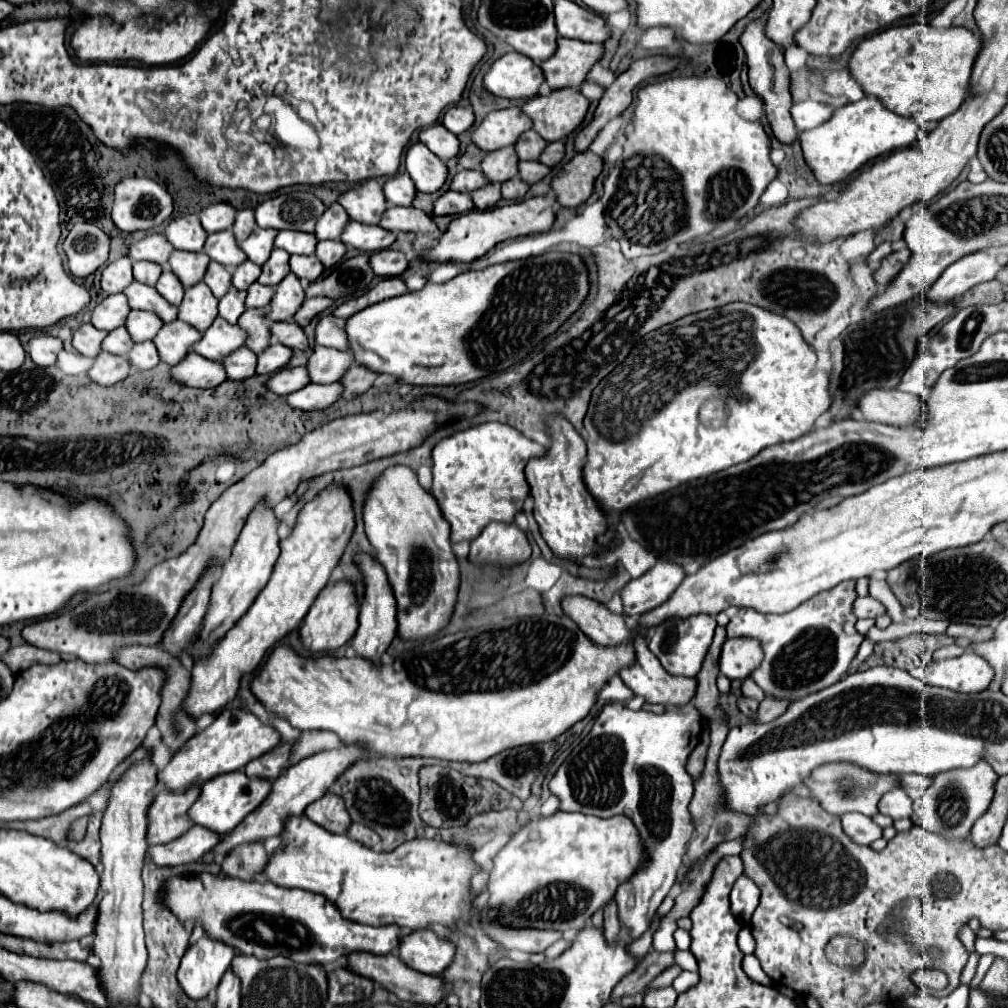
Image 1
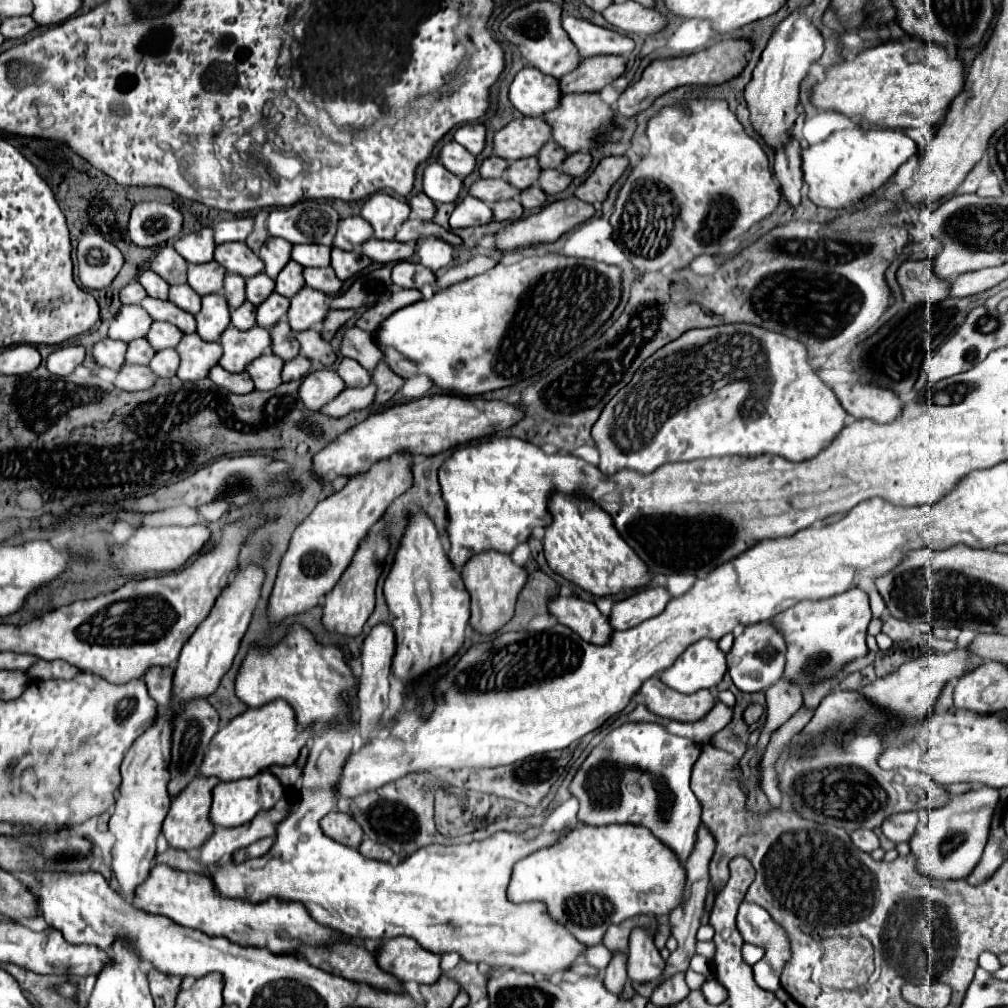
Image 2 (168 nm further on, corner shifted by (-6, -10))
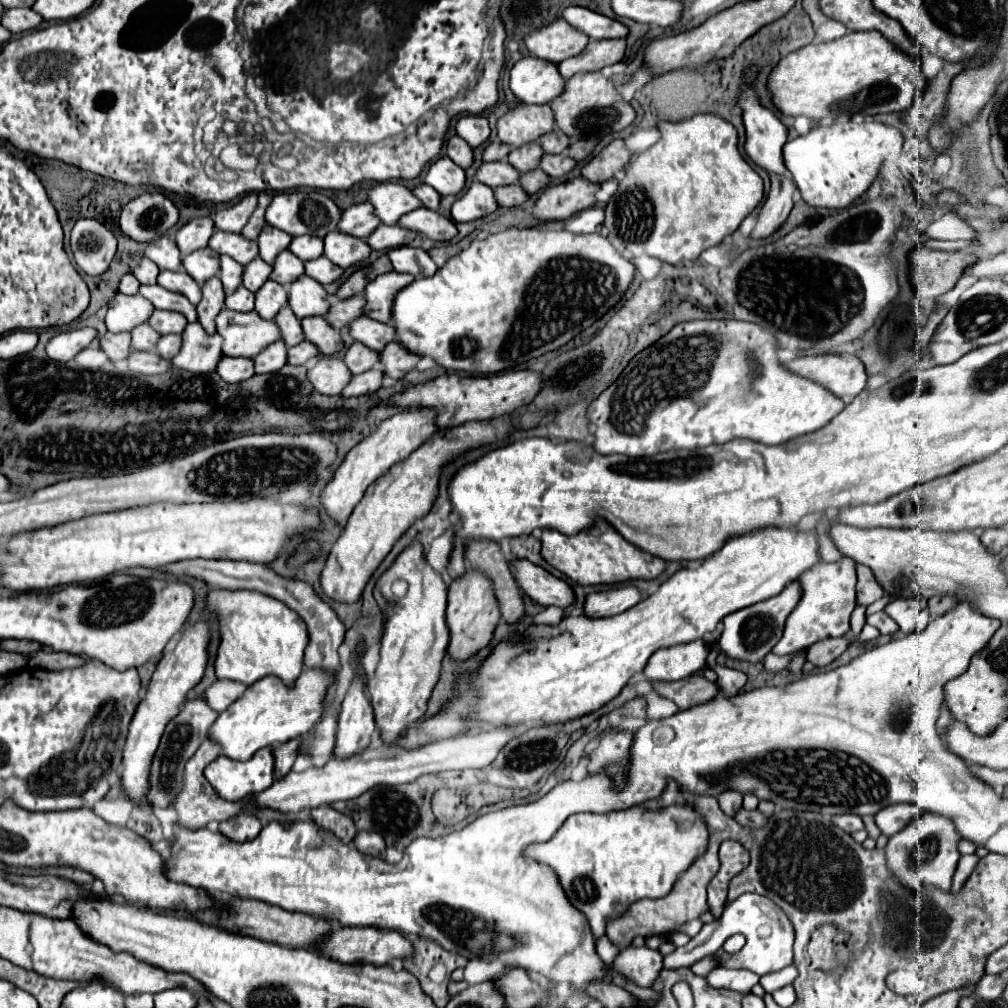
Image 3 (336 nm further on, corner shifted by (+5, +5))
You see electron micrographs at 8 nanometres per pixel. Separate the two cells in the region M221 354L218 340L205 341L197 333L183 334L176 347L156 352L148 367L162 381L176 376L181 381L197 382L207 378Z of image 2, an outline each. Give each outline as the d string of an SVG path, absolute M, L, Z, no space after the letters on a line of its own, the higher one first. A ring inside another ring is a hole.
M197 333L183 334L174 348L180 357L176 377L181 381L197 382L207 378L222 354L221 342L205 341Z
M165 348L155 353L148 367L151 368L151 372L156 375L157 379L166 381L168 378L176 376L179 362L180 357L175 348Z

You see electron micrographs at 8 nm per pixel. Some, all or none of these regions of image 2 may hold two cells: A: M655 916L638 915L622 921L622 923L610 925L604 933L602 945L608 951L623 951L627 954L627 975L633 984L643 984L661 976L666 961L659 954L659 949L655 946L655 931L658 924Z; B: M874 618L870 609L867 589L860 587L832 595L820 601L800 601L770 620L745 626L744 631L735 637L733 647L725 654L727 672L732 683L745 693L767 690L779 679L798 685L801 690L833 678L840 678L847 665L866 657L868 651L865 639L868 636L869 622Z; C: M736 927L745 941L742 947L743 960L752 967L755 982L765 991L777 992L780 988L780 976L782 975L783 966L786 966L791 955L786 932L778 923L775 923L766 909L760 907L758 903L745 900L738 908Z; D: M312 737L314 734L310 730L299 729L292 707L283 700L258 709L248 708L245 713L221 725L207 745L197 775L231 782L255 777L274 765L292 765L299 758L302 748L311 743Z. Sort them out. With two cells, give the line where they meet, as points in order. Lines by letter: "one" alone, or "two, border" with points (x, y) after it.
A: two, border (654, 931), (644, 925), (634, 927), (629, 932), (627, 952)
B: two, border (770, 620), (769, 623), (781, 634), (785, 647), (782, 678)
C: two, border (745, 943), (757, 944), (765, 952), (751, 966)
D: one

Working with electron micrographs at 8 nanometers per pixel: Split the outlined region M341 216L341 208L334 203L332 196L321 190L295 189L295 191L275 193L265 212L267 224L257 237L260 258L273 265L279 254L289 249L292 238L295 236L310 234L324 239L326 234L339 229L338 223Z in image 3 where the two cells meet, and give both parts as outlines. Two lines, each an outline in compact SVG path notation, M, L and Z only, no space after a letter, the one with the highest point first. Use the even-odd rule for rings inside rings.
M295 189L295 191L275 193L265 212L267 223L273 228L279 228L292 237L310 234L322 239L329 232L339 229L341 216L341 208L334 203L332 196L317 189Z
M267 223L257 237L260 258L273 265L279 254L289 249L292 238L287 232L279 230L279 228L273 228L271 224Z

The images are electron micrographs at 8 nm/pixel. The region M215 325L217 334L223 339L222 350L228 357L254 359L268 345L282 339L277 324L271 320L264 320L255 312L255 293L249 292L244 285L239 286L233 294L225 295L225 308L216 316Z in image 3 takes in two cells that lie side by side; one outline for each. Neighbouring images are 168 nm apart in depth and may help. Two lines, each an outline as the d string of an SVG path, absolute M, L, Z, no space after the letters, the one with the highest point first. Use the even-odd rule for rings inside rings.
M241 285L233 294L225 295L225 308L234 312L251 312L255 310L255 293Z
M223 310L215 319L217 334L223 339L225 356L254 359L268 345L282 339L277 324L264 320L255 310L234 312Z

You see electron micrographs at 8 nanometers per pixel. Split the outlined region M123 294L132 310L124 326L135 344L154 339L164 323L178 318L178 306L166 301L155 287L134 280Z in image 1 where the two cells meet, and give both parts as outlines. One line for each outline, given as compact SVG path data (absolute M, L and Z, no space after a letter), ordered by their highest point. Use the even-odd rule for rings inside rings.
M133 281L123 294L127 296L131 310L144 310L155 313L164 323L172 323L178 318L178 306L172 305L169 301L157 292L155 287Z
M132 310L124 326L136 344L154 339L157 333L160 333L163 325L164 321L155 313L144 310Z

